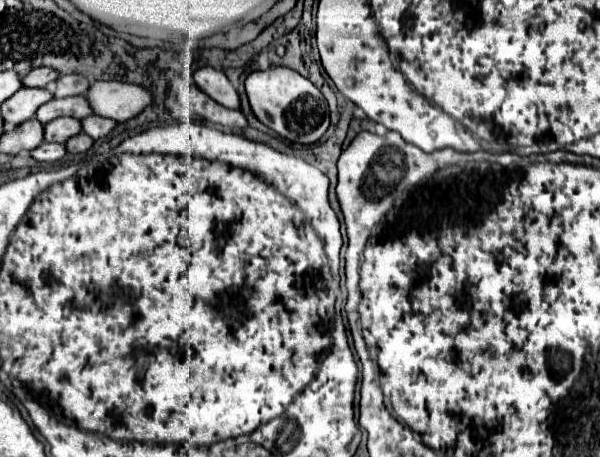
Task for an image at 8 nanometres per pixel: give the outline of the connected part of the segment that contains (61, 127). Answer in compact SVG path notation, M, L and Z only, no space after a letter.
M55 118L45 124L45 142L67 142L71 136L81 132L81 122L77 118Z

